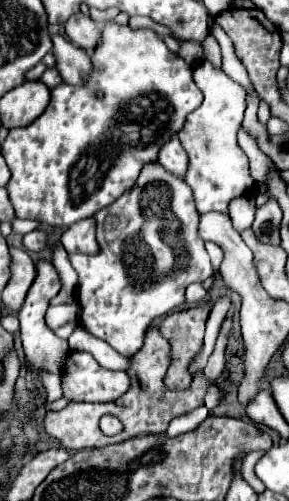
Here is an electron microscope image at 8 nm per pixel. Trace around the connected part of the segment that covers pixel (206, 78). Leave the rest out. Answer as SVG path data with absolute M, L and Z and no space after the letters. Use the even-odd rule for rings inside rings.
M207 60L197 64L193 70L195 84L203 92L203 104L191 112L179 130L179 140L189 156L189 168L185 182L193 188L197 210L203 212L223 212L227 214L231 200L251 194L255 190L255 180L249 174L249 160L237 144L237 132L245 114L245 90L233 82L229 76L215 76L215 66Z

